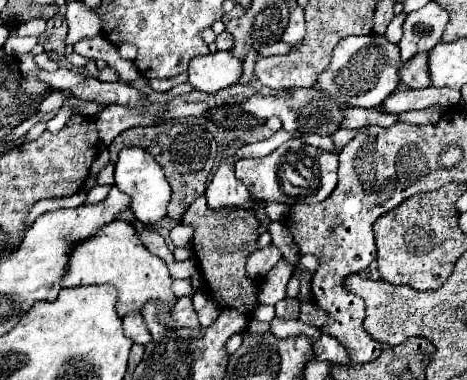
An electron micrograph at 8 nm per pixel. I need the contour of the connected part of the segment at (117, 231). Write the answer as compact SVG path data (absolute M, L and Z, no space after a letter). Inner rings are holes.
M115 220L99 228L97 234L73 244L67 260L67 270L61 278L61 286L87 286L87 284L113 284L117 288L117 314L127 316L129 312L141 310L145 300L159 300L167 306L173 304L175 294L171 292L171 274L159 256L147 252L139 240L135 228L129 222Z

